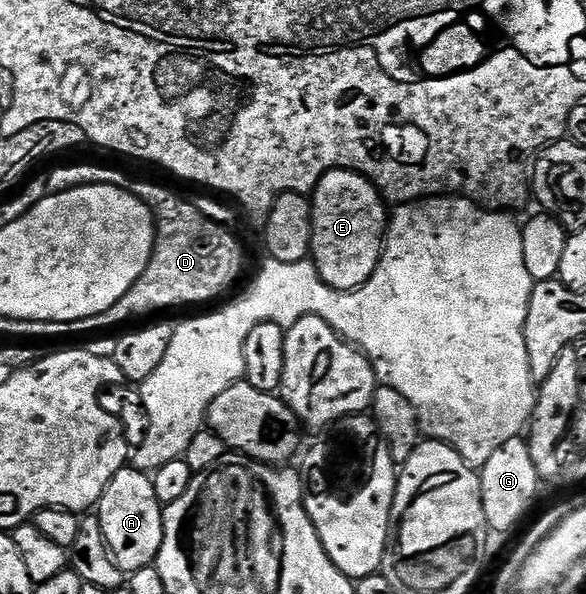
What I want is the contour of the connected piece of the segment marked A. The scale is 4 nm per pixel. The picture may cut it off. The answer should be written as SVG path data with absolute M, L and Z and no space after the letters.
M127 467L108 483L96 506L96 516L114 561L129 575L154 565L164 539L163 506L156 499L154 482L143 470Z

